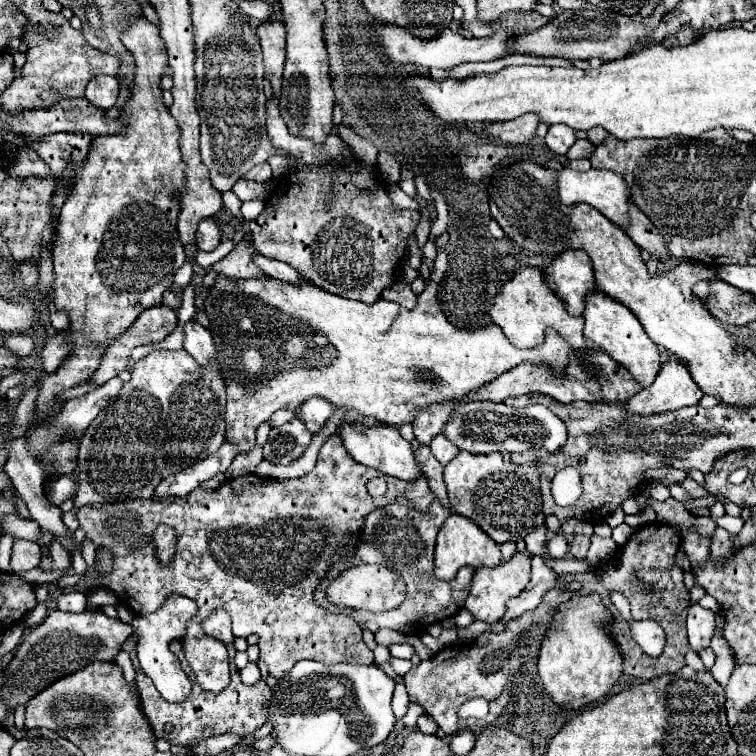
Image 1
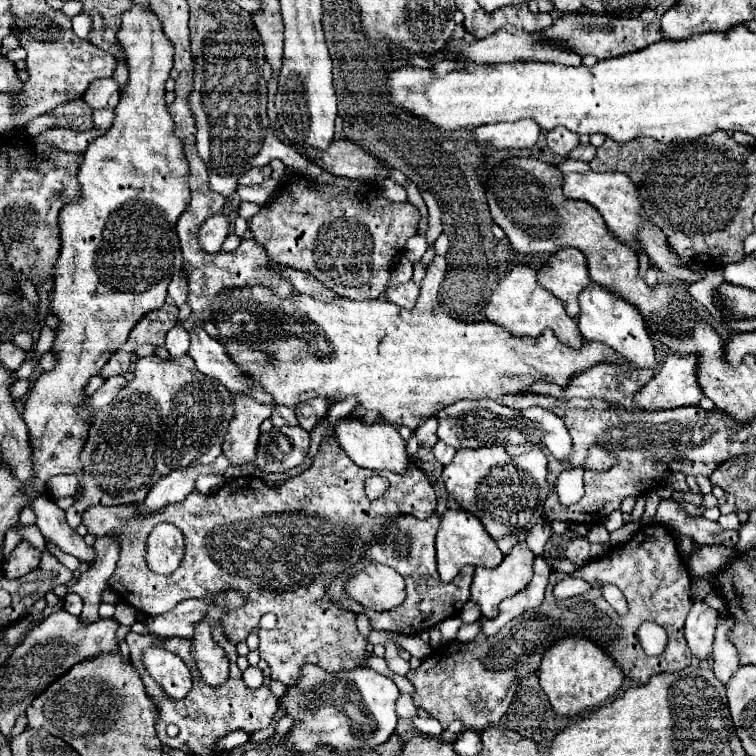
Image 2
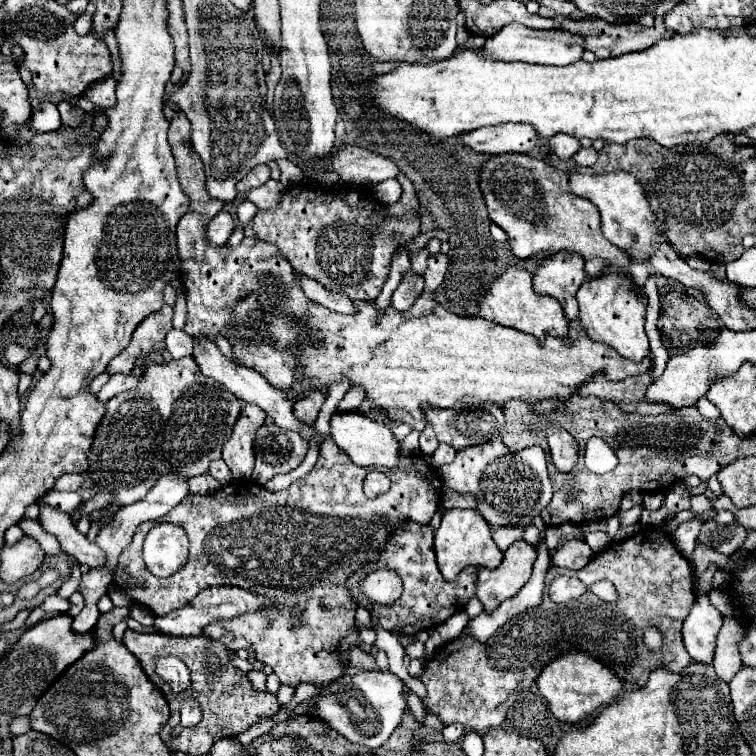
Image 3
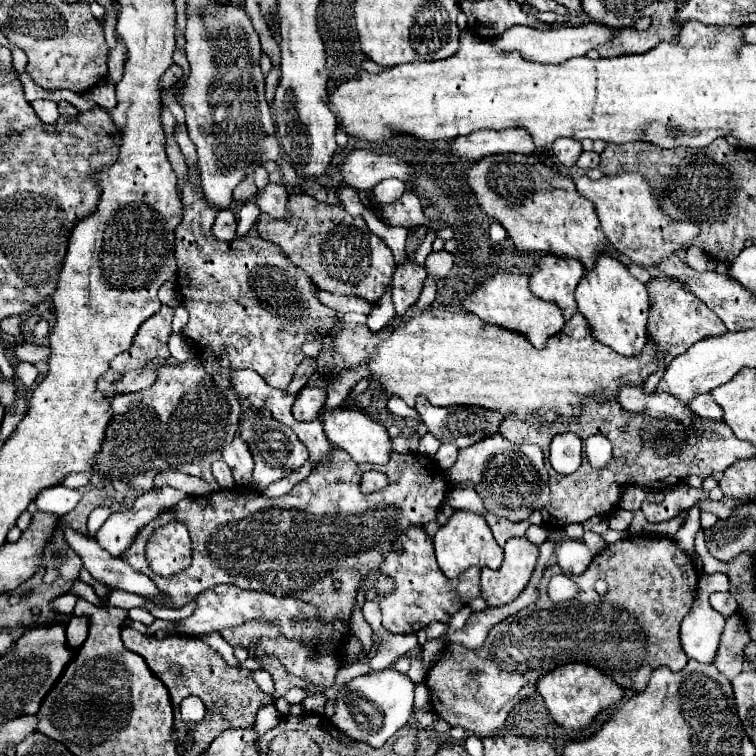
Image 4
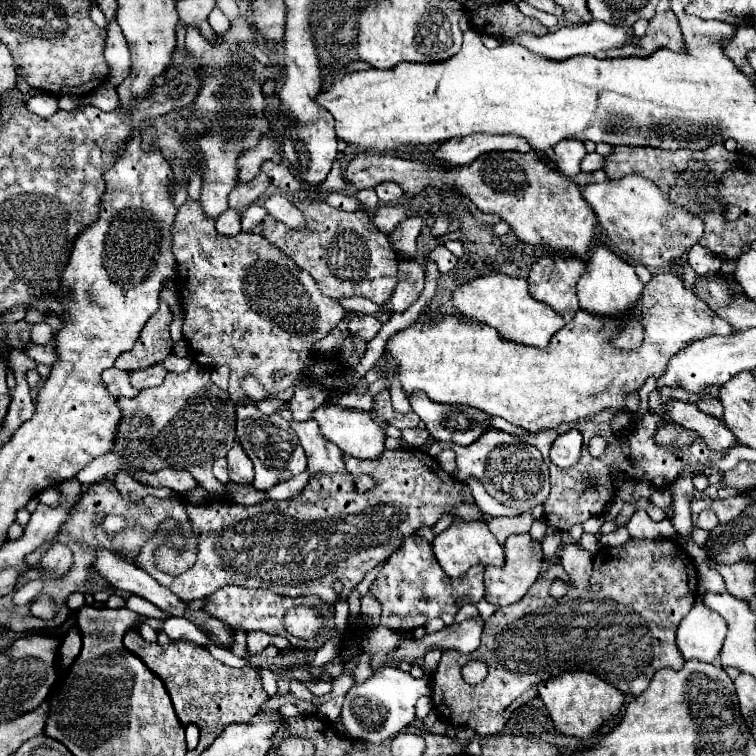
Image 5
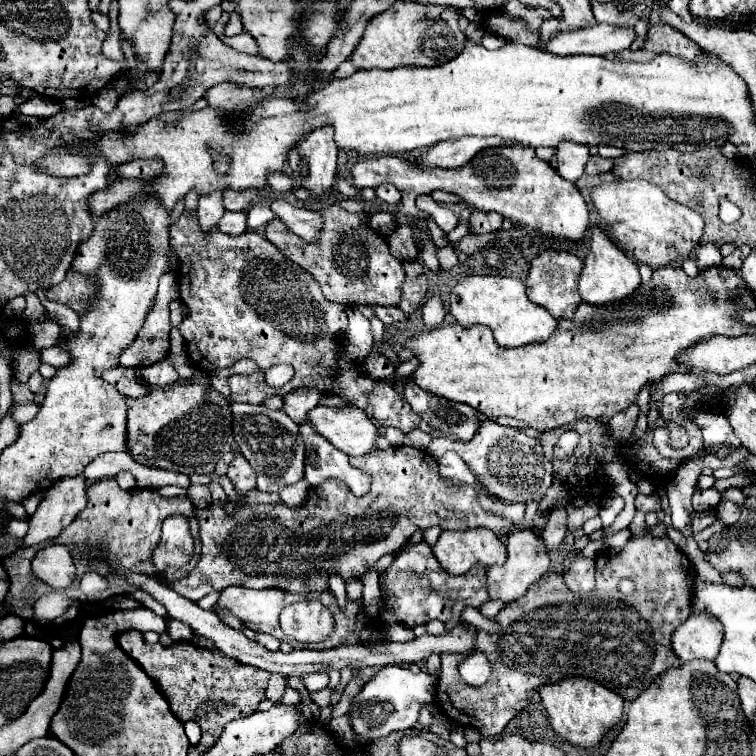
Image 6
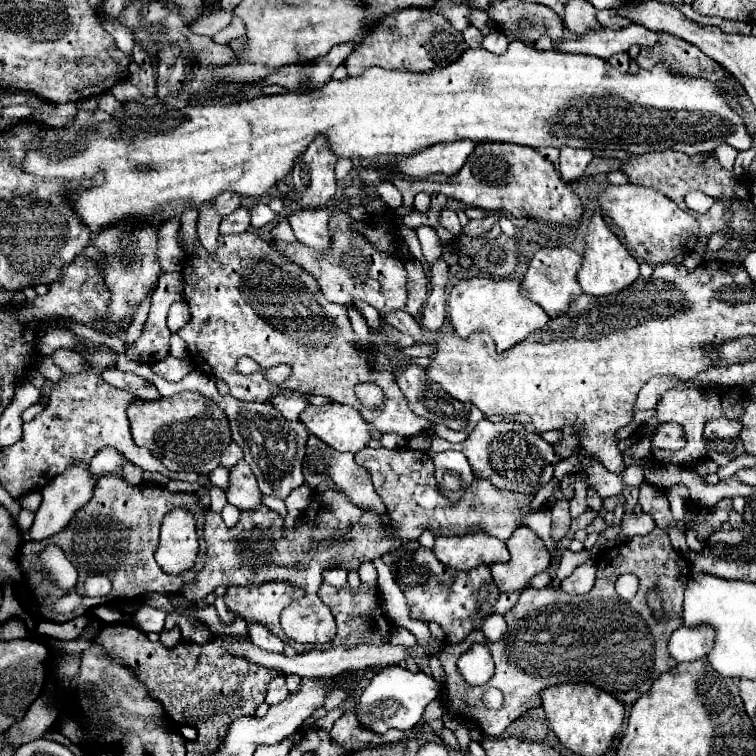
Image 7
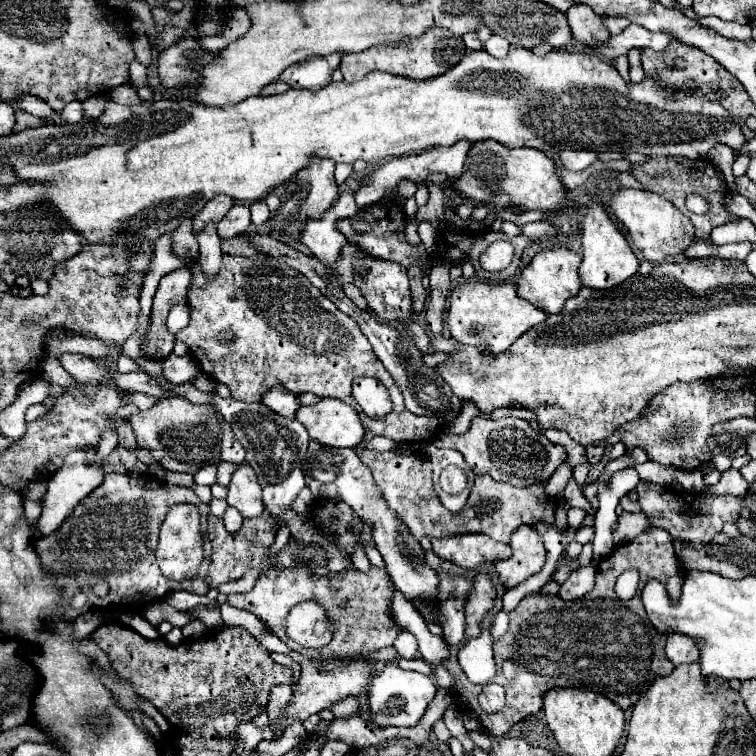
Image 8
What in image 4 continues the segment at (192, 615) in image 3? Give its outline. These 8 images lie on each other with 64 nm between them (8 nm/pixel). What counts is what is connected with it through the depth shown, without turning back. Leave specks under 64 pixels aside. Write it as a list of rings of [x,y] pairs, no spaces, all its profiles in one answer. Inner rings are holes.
[[[222,584],[216,588],[210,588],[206,592],[202,592],[196,598],[198,606],[194,610],[194,614],[190,618],[178,620],[178,632],[182,634],[208,634],[214,630],[222,630],[228,626],[240,626],[248,620],[262,620],[268,624],[274,624],[280,628],[280,632],[284,636],[288,636],[290,640],[302,640],[302,642],[310,642],[318,638],[318,630],[322,626],[322,620],[318,618],[318,610],[314,604],[308,604],[304,600],[296,600],[296,598],[276,598],[268,592],[262,590],[242,590],[238,586],[230,586],[230,584]],[[302,614],[306,618],[306,622],[296,624],[292,618]]]

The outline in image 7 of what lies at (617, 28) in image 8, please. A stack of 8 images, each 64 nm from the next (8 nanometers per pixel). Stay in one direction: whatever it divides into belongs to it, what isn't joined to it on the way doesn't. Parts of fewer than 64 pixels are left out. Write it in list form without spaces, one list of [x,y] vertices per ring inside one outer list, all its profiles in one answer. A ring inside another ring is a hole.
[[[598,10],[598,12],[596,12],[596,18],[598,18],[598,22],[600,22],[604,28],[612,28],[612,30],[624,28],[624,26],[632,24],[628,18],[620,18],[620,16],[618,16],[616,12],[612,12],[612,10]]]

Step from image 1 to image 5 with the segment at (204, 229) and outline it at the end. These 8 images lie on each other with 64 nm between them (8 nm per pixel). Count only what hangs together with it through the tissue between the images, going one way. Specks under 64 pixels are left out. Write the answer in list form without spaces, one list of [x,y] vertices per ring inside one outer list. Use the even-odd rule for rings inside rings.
[[[228,208],[218,220],[216,220],[216,230],[224,236],[236,236],[242,228],[240,228],[240,214],[232,208]]]

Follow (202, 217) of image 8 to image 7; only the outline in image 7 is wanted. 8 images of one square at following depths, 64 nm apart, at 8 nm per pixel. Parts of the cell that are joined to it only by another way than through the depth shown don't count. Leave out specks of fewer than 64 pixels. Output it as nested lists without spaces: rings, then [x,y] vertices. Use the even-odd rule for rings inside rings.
[[[222,192],[222,194],[216,196],[210,204],[216,208],[216,212],[218,212],[220,216],[226,216],[226,214],[230,214],[236,206],[240,206],[240,196],[236,196],[236,194],[232,194],[232,192]]]

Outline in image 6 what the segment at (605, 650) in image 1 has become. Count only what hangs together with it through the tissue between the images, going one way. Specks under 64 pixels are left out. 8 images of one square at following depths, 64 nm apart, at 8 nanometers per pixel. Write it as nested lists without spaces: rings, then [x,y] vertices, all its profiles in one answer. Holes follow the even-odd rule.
[[[568,678],[568,680],[556,682],[556,684],[540,686],[538,692],[540,692],[542,704],[548,712],[550,726],[554,728],[554,732],[574,746],[588,748],[588,750],[598,748],[604,734],[608,730],[616,728],[616,724],[622,720],[624,700],[616,692],[598,684],[596,680]]]

